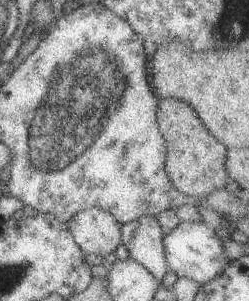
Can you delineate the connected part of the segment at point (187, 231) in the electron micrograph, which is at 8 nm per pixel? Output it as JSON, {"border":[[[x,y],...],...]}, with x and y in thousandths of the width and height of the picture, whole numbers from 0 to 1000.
{"border":[[[719,738],[707,757],[691,757],[675,777],[651,784],[651,824],[659,824],[659,864],[675,877],[675,897],[691,897],[711,920],[767,924],[803,947],[867,924],[916,877],[892,801],[819,741]]]}

